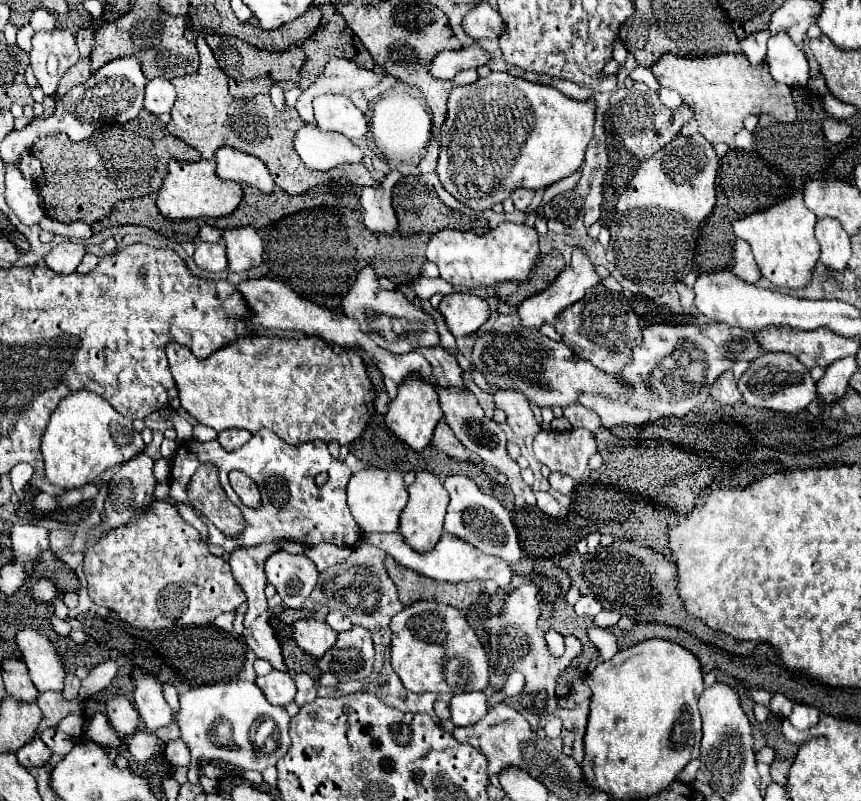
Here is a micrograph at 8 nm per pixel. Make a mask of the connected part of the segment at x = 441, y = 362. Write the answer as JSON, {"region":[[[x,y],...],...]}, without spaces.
{"region":[[[441,346],[421,348],[419,352],[433,366],[433,372],[435,372],[435,380],[433,382],[435,382],[435,386],[467,390],[465,380],[463,380],[463,368],[457,364],[457,360],[445,348],[441,348]]]}

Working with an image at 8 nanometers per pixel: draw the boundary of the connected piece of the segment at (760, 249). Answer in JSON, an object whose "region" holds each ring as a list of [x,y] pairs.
{"region":[[[799,192],[789,194],[779,204],[769,206],[761,212],[753,212],[745,218],[739,218],[733,224],[733,230],[739,238],[747,240],[753,248],[755,260],[761,268],[761,274],[775,286],[785,288],[803,288],[809,278],[815,262],[819,260],[819,244],[813,236],[817,216],[805,206]]]}

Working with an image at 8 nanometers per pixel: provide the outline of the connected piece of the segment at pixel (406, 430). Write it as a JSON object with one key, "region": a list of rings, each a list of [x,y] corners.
{"region":[[[407,380],[407,384],[397,386],[397,396],[395,396],[395,400],[391,400],[391,406],[385,414],[385,424],[405,444],[409,444],[415,452],[421,452],[423,448],[429,446],[435,424],[441,418],[443,418],[443,412],[439,408],[439,398],[437,398],[433,382],[429,382],[429,380]]]}

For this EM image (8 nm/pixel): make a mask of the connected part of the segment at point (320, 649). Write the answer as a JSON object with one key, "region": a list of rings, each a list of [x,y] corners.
{"region":[[[313,617],[297,620],[289,628],[295,636],[295,644],[317,659],[321,658],[337,641],[338,633],[326,621]]]}

